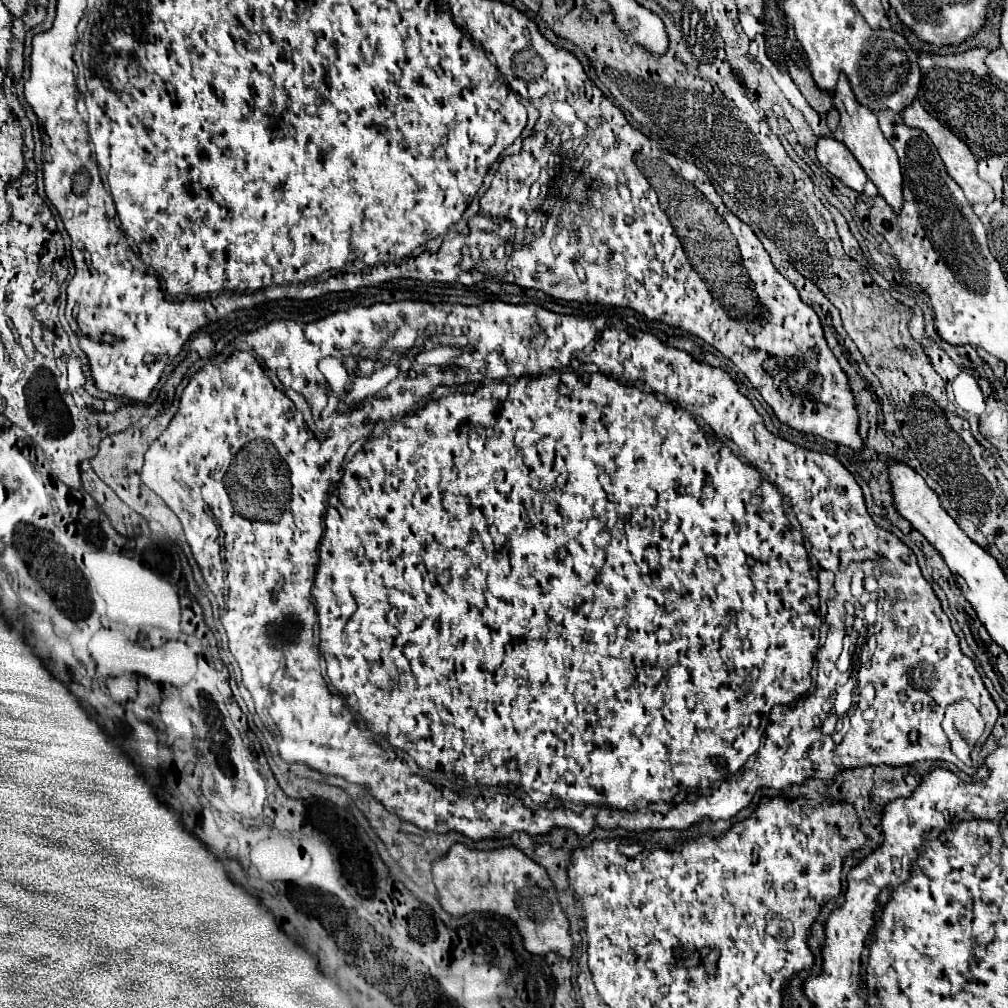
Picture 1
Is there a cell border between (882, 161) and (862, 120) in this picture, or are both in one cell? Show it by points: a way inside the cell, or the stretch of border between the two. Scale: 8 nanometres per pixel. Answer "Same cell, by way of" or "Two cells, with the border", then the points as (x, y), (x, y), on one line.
Same cell, by way of (877, 140)

